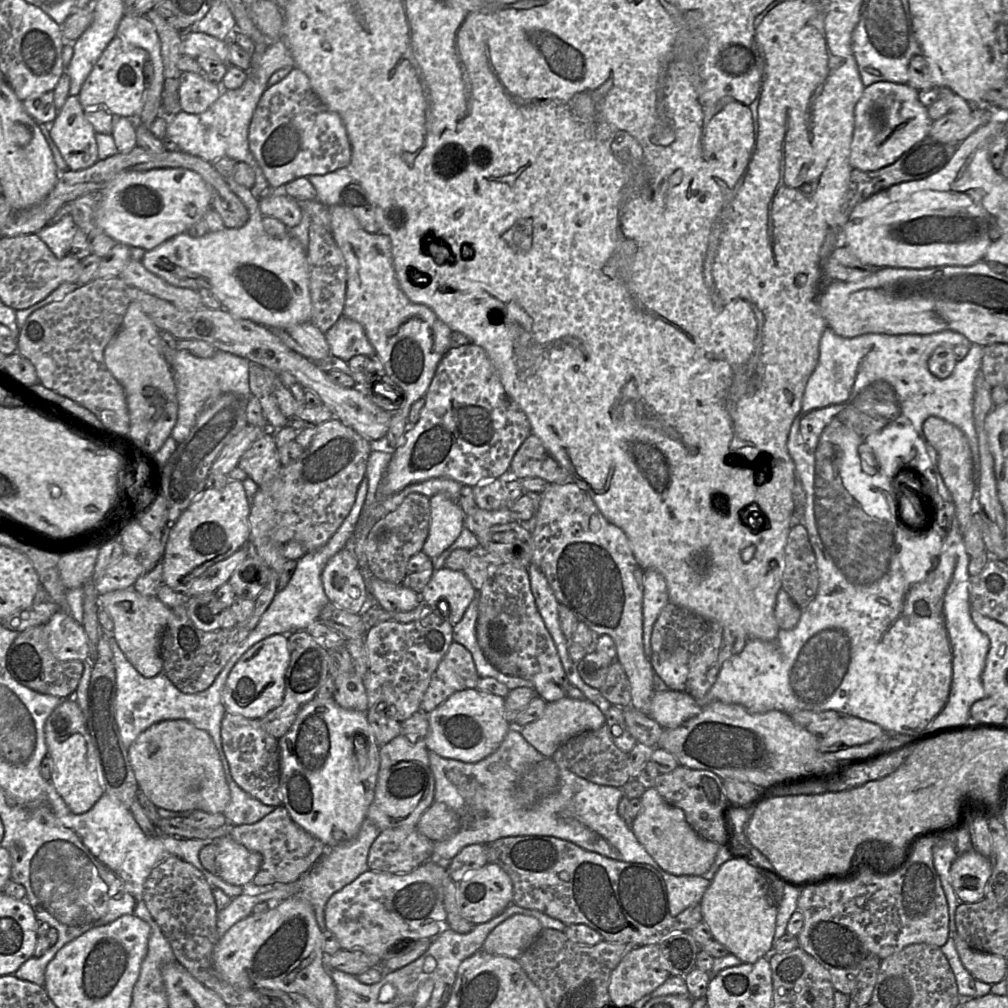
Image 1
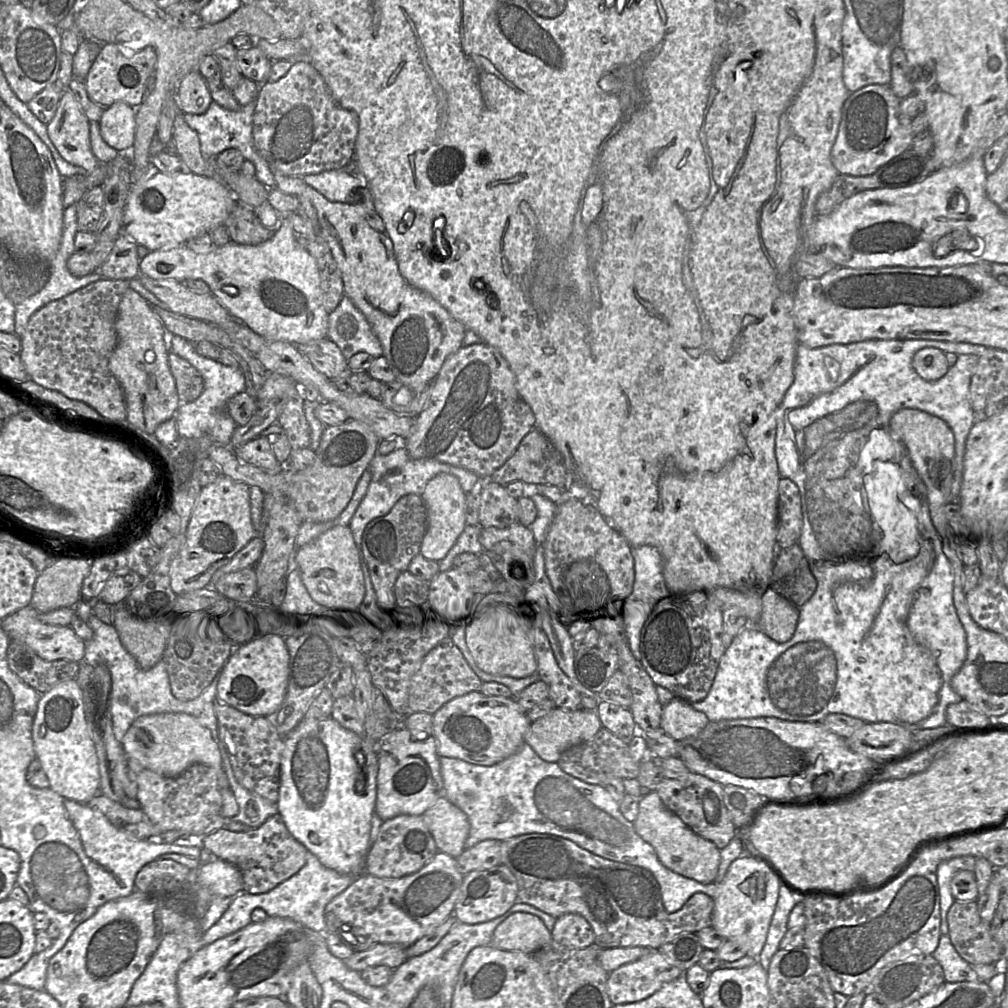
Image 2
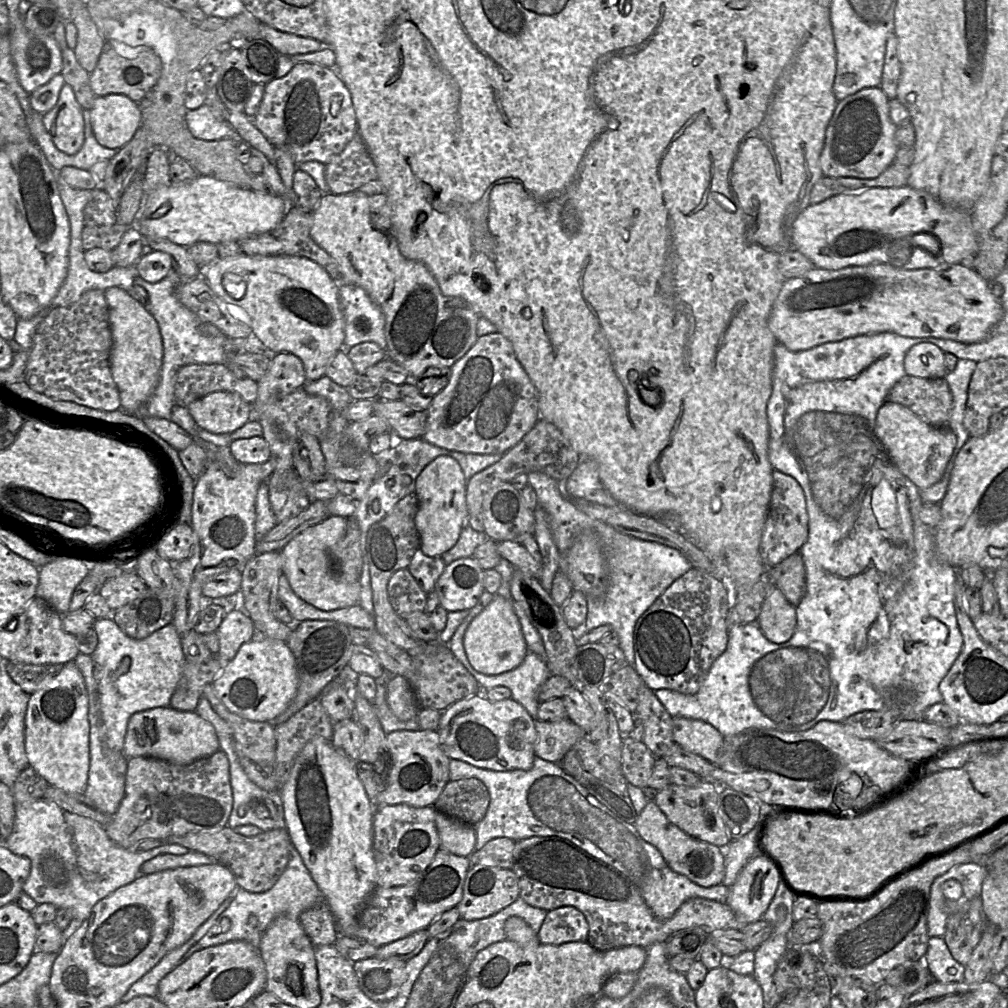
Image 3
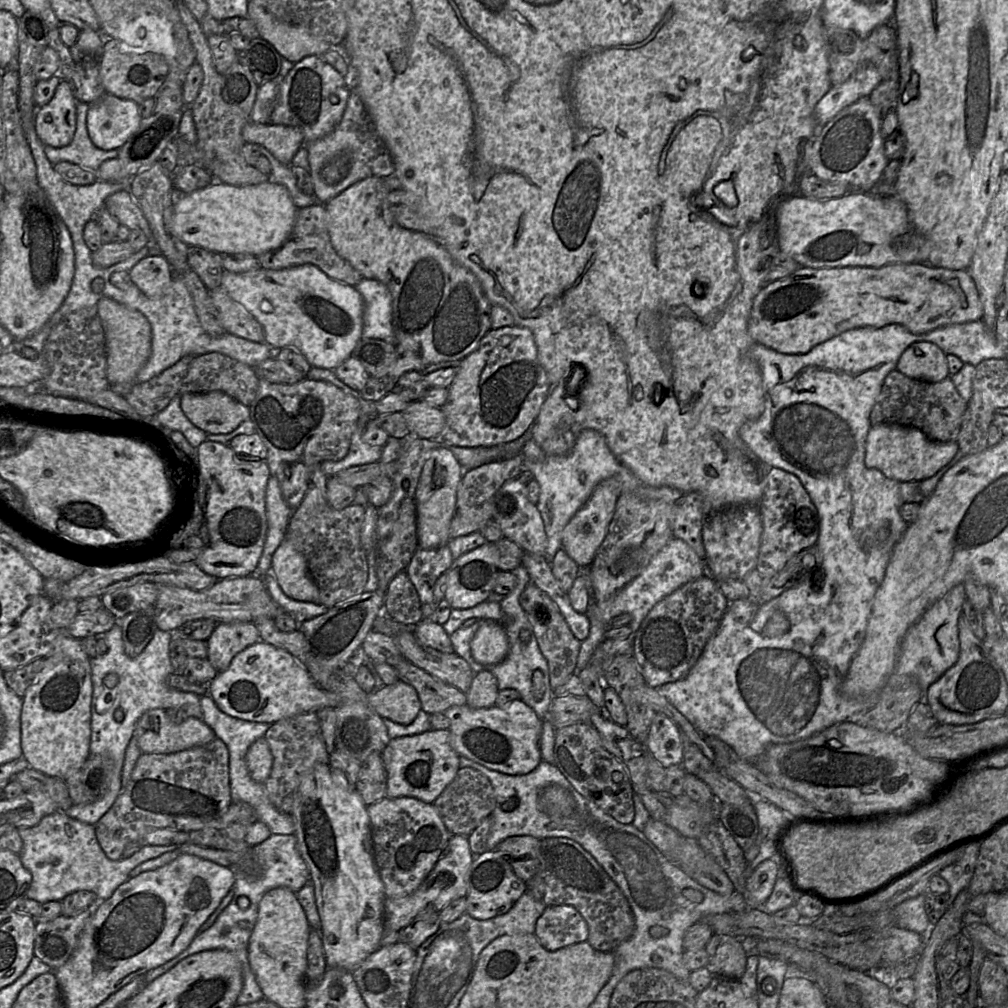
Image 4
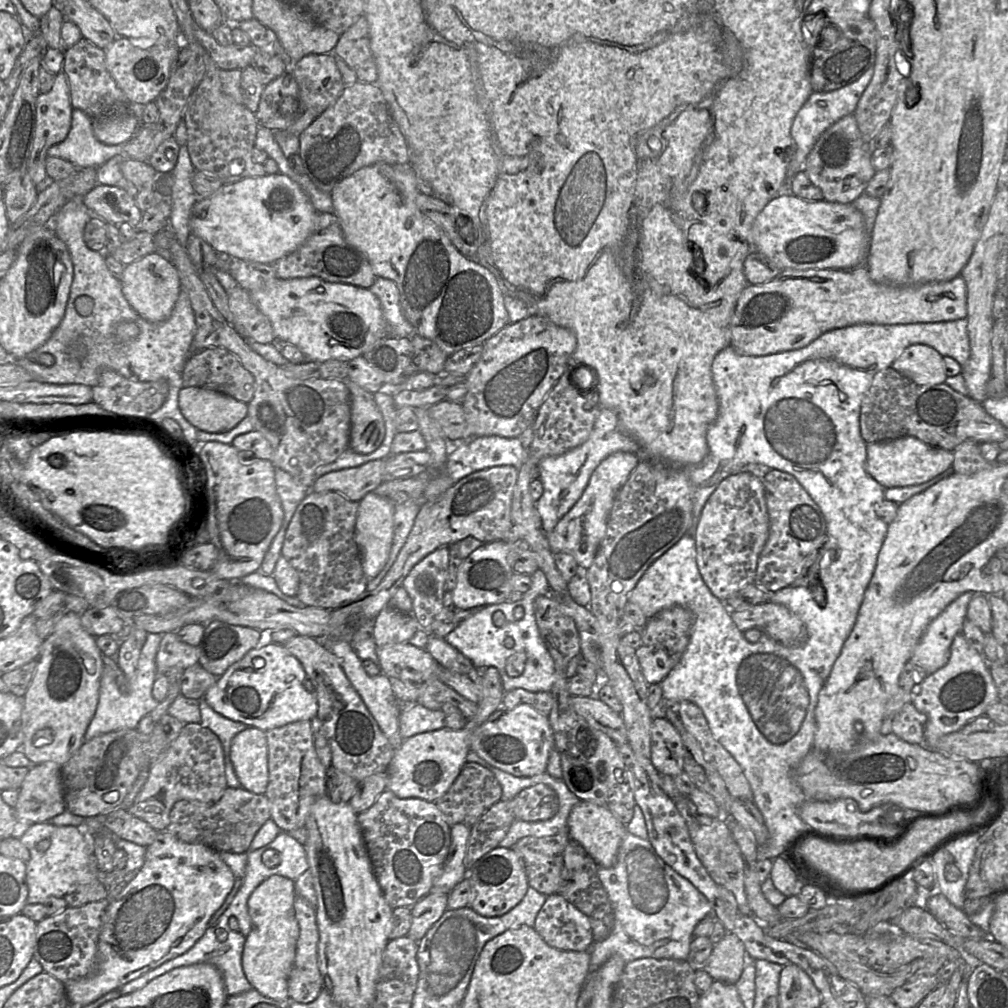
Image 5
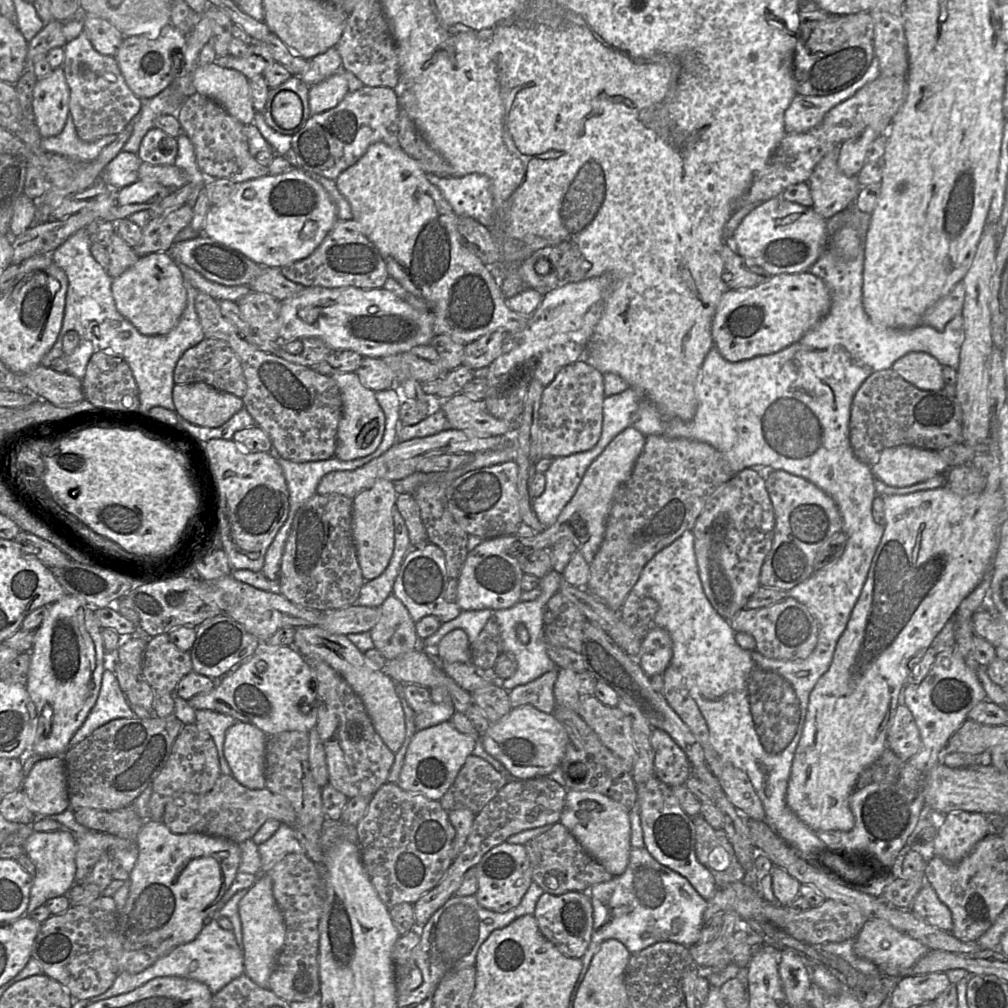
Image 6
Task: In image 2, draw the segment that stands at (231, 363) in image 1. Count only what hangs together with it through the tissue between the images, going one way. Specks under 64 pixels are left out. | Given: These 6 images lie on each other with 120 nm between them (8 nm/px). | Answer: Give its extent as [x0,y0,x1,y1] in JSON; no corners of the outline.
[168,335,245,446]

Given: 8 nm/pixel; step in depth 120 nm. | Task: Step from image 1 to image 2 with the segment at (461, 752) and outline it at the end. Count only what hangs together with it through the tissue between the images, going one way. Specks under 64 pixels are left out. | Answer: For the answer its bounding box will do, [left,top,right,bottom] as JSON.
[433,691,531,766]

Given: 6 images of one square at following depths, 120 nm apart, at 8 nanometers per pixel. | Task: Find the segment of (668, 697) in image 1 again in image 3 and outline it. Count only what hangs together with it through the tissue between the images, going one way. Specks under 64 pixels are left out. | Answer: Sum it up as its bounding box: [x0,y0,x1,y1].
[673,717,724,766]

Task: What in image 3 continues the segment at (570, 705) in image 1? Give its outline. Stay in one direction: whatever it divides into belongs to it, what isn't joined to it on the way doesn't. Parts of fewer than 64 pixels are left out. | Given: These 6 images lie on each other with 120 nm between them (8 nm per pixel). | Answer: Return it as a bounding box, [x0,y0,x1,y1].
[535,718,588,763]

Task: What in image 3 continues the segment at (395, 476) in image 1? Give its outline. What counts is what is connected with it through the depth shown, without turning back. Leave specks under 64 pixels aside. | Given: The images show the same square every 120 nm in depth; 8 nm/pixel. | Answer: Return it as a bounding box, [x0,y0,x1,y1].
[422,333,539,454]

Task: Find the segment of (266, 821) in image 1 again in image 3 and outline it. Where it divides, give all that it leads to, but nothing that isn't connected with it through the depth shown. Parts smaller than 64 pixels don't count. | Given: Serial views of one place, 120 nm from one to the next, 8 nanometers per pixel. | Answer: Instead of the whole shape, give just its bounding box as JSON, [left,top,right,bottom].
[167,826,294,893]

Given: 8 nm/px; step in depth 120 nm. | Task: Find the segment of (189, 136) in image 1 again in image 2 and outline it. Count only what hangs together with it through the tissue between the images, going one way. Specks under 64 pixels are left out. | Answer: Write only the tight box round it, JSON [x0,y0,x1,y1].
[183,99,275,188]

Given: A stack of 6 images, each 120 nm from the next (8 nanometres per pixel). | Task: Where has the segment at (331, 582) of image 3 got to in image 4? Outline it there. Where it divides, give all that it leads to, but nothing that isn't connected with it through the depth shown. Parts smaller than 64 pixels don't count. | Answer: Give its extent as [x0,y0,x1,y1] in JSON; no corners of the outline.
[272,536,319,603]

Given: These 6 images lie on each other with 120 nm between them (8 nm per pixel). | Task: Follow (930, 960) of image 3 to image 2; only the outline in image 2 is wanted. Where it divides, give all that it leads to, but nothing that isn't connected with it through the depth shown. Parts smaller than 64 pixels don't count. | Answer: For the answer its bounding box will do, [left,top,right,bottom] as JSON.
[932,935,978,983]

